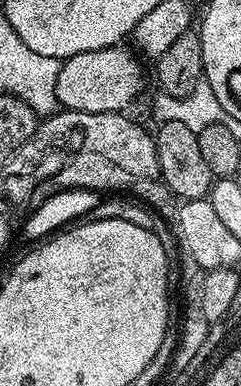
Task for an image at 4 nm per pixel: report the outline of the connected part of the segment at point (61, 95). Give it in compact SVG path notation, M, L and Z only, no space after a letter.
M125 44L108 46L90 54L79 52L64 59L59 68L59 80L55 80L55 96L58 103L66 110L88 114L119 114L128 111L128 106L140 96L141 85L145 82L140 61L142 62L142 59Z

